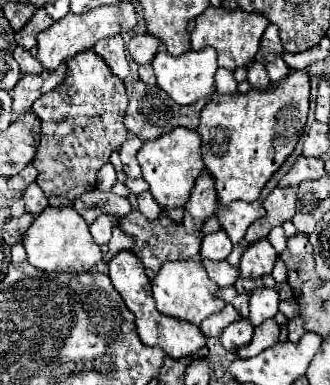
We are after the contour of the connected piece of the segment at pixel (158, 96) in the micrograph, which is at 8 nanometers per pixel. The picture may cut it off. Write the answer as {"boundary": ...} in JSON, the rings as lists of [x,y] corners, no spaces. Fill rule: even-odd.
{"boundary":[[[132,80],[126,84],[126,92],[128,92],[128,108],[126,108],[126,118],[124,124],[128,128],[128,132],[140,136],[142,140],[154,140],[160,138],[162,134],[168,134],[170,130],[184,126],[184,128],[196,128],[200,122],[200,112],[206,106],[206,102],[210,98],[202,98],[202,102],[194,102],[190,106],[178,106],[174,100],[170,100],[166,96],[166,92],[156,86],[156,84],[146,84],[142,80]]]}

